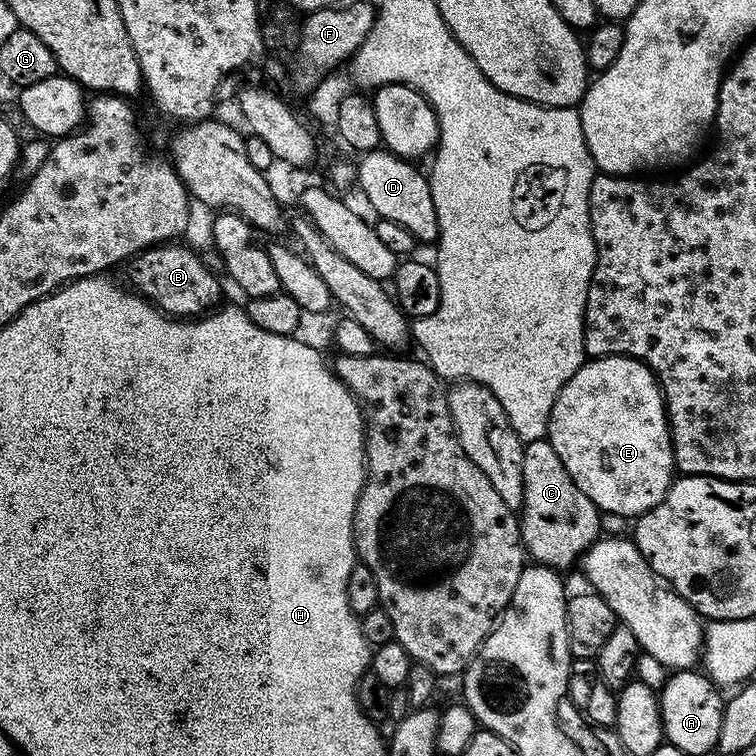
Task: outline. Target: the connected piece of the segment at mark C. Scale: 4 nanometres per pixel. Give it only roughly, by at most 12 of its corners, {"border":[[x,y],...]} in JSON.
{"border":[[548,439],[523,445],[520,542],[565,570],[601,535],[601,511]]}

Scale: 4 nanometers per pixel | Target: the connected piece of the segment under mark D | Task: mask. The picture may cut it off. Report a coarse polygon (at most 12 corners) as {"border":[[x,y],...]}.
{"border":[[387,150],[355,183],[379,219],[421,245],[440,239],[429,177]]}

